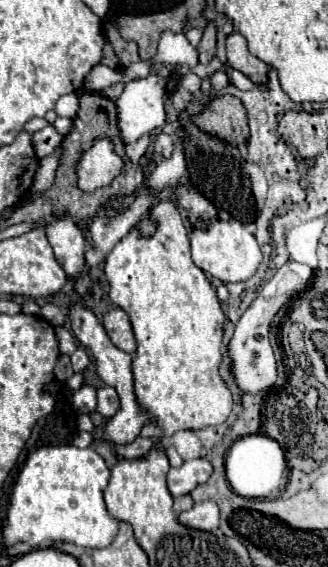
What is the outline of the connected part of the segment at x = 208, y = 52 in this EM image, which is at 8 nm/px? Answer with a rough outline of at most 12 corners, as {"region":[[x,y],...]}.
{"region":[[208,21],[198,47],[200,63],[216,55],[216,23]]}

